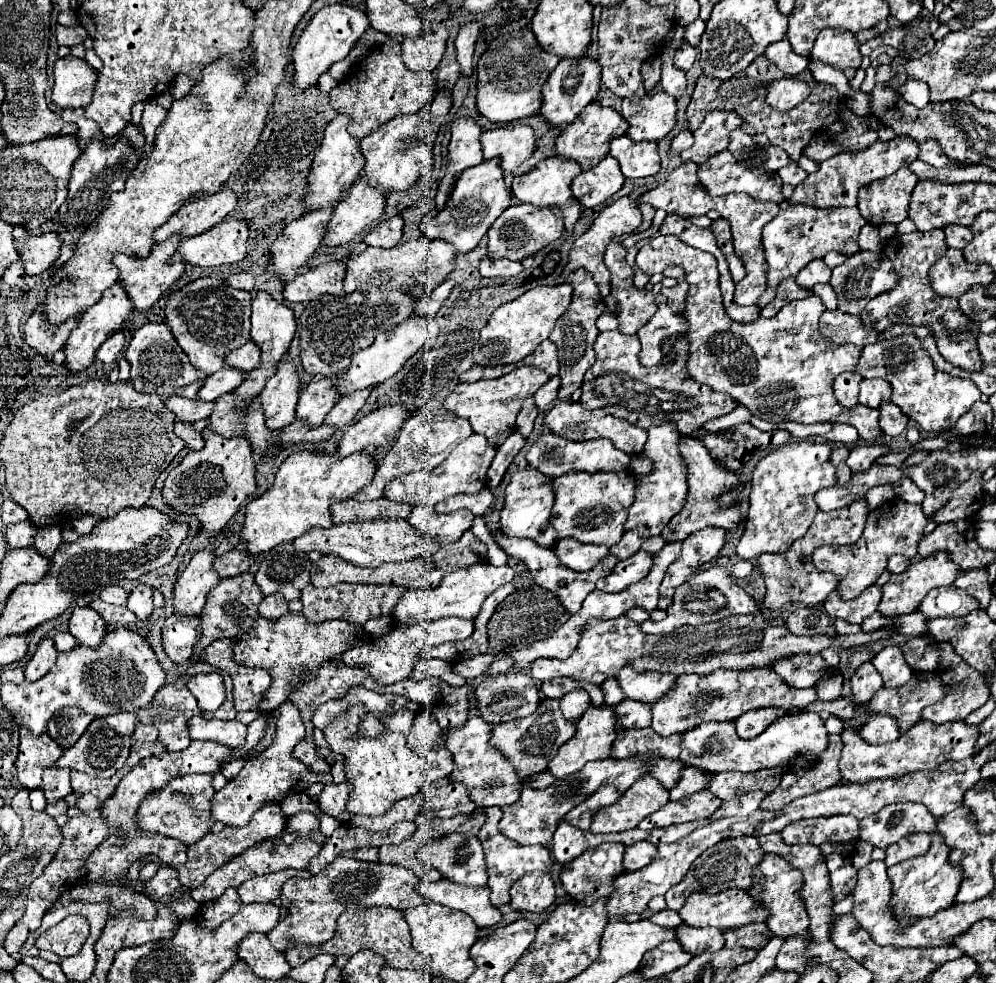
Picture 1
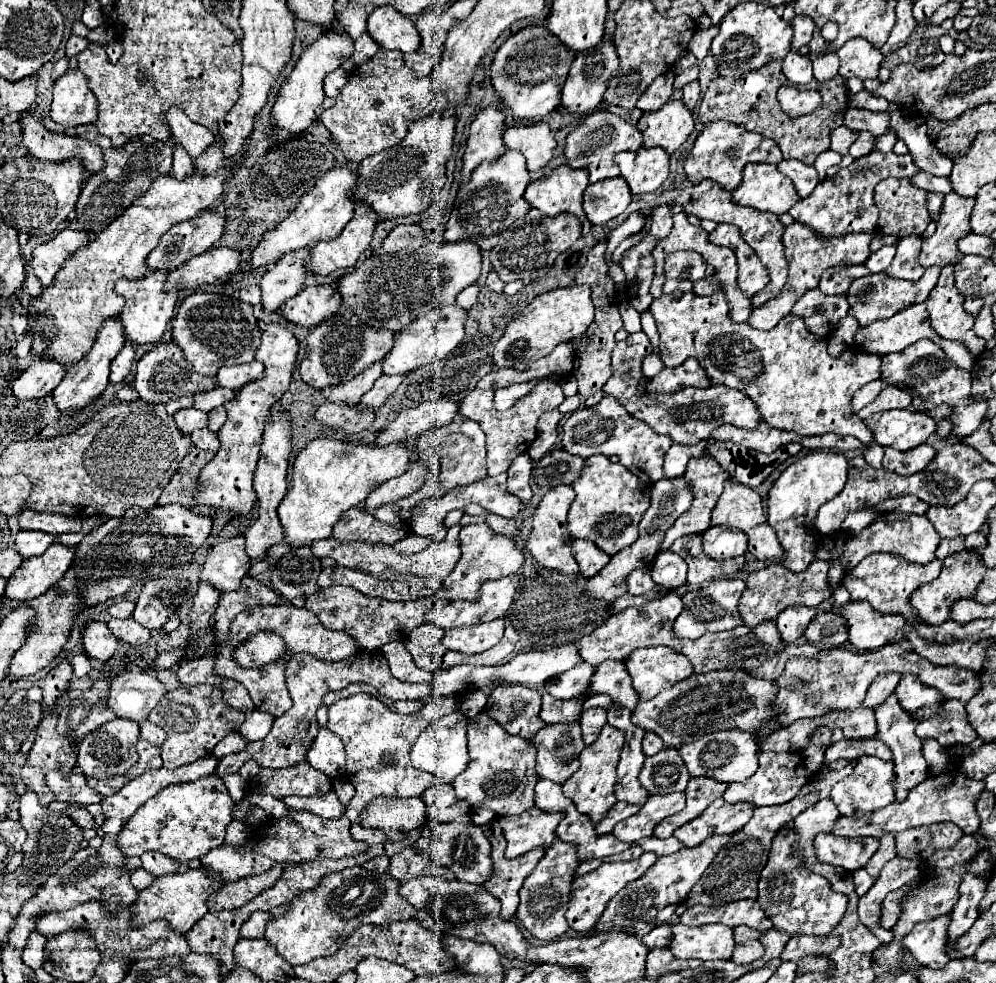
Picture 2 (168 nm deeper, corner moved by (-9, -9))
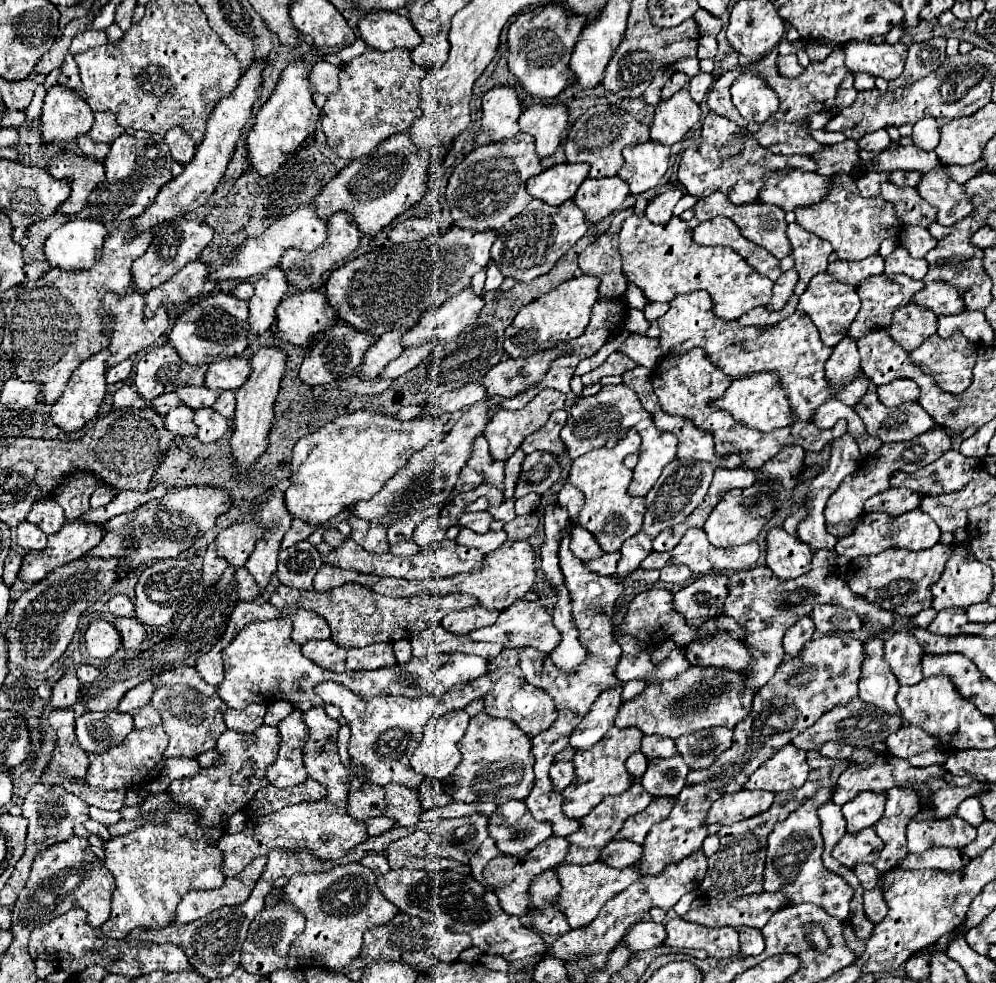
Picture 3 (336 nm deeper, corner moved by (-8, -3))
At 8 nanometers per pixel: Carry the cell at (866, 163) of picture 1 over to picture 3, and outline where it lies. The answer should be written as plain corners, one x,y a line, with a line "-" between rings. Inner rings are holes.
835,175
831,193
813,207
799,207
795,215
797,223
805,231
829,241
837,255
845,261
861,261
869,255
875,255
881,247
881,241
901,229
901,219
897,219
893,203
863,199
857,191
853,175

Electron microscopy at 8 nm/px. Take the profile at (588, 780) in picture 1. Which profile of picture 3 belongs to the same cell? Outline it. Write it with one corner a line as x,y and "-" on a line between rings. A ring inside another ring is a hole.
521,801
503,803
489,817
489,837
495,841
503,855
525,855
547,837
551,837
549,823
539,823
529,815

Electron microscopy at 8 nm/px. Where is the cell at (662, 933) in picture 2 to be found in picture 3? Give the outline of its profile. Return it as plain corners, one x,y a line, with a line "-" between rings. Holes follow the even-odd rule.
641,921
641,923
635,923
625,933
623,941
631,953
653,949
653,947
663,945
665,927
663,927
663,923
655,923
655,921

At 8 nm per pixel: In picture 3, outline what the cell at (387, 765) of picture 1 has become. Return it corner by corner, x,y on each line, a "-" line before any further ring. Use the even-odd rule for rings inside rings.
481,675
469,683
454,686
447,695
435,697
425,695
421,699
405,699
405,697
373,697
369,701
353,695
343,685
337,685
333,681
323,681
315,687
315,693
325,701
333,703
341,709
343,717
349,721
351,729
351,741
349,741
349,757
353,763
361,763
367,769
367,783
387,785
387,783
399,783
403,787
417,789
423,781
423,775
415,773
409,765
409,741
419,741
423,737
423,727
429,719
441,717
449,711
463,709
467,703
481,699
489,689
493,687
489,675

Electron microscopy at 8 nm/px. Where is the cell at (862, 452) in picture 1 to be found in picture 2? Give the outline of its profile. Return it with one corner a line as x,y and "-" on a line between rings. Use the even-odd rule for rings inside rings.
922,443
916,449
908,449
908,451
898,451
898,449
884,449
884,459
882,465
888,471
896,471
898,475
914,475
918,471
922,471
932,459
934,459
936,451
934,447

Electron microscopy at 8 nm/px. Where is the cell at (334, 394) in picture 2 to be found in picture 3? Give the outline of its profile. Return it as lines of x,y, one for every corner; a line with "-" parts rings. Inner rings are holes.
403,327
403,329
393,329
393,331
387,331
383,333
375,343
373,347
367,349
367,355
361,363
361,369
359,373
369,379
369,377
377,377
393,359
397,359
403,351
403,345
401,345
401,337
403,333
407,331
409,327

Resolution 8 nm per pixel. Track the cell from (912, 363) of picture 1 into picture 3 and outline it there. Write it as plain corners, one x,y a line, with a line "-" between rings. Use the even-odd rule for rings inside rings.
955,331
951,337
943,339
939,335
931,335
921,347
911,353
913,363
917,363
925,373
929,373
937,385
947,393
963,393
973,381
973,367
977,359
977,343
969,341
961,331

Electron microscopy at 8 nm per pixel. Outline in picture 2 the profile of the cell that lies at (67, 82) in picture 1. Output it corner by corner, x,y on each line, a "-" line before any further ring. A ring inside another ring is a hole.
78,69
66,71
54,85
52,121
64,127
76,127
82,123
94,123
98,117
98,101
90,93
86,75

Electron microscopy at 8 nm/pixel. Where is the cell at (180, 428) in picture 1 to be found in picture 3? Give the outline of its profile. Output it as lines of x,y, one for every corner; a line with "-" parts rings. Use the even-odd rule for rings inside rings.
197,409
195,411
195,423
199,427
197,439
201,443
213,443
213,441
217,441
229,429
229,421
223,415
219,415
217,411
213,411
213,409

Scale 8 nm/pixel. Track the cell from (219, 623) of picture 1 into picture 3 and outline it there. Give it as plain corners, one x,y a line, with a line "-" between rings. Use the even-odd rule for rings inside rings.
239,567
235,579
237,579
237,585
239,585
239,599
241,601
253,601
259,593
259,587
257,587
255,579
247,573
247,569

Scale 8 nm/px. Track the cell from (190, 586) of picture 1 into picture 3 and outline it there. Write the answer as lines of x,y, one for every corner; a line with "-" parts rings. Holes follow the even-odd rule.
255,521
235,523
217,535
215,545
217,545
219,555
225,557
229,561
229,565
243,567
255,547
257,539
261,539
263,533
265,533
265,527
261,523
255,523

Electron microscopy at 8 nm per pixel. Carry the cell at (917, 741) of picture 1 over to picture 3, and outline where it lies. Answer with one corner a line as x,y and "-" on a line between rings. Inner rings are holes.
865,791
865,795
857,795
857,799
845,803
843,807
843,815
847,819
847,833
859,833
867,827
873,827
881,819
883,809
885,809
885,795
869,795
869,791

